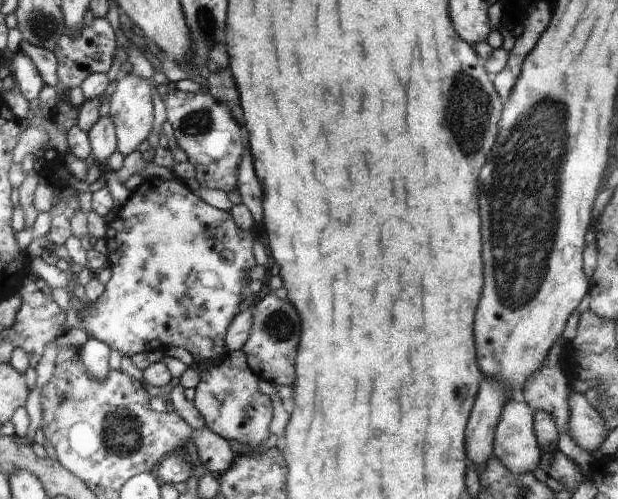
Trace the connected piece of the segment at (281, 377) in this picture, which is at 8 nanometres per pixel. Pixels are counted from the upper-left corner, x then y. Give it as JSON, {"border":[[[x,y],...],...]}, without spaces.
{"border":[[[269,293],[253,304],[252,326],[242,350],[247,353],[249,367],[261,379],[270,381],[276,387],[293,385],[295,381],[295,353],[299,343],[299,315],[295,307],[287,301],[281,301],[275,293]]]}

